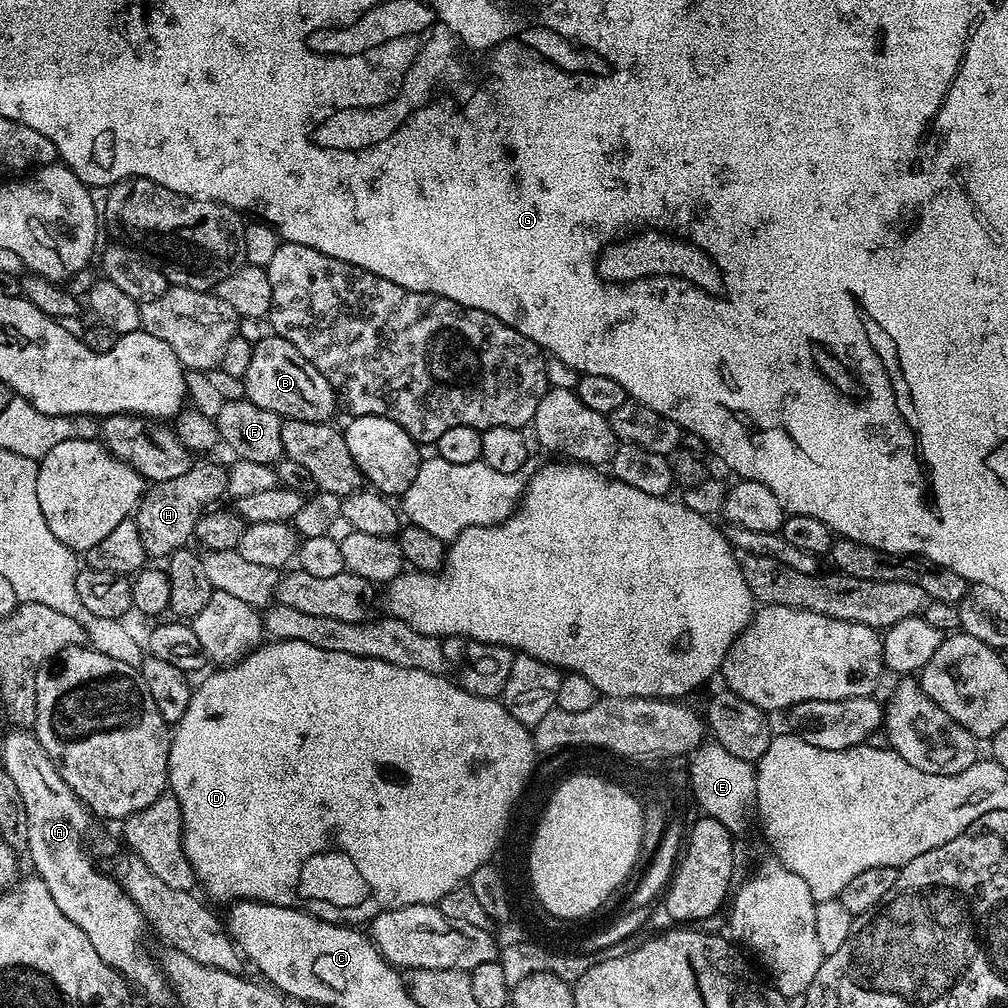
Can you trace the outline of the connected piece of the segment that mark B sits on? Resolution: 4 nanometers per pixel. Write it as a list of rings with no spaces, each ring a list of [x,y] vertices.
[[[266,334],[253,345],[242,384],[245,399],[281,418],[327,423],[335,408],[338,408],[336,392],[325,376],[293,343],[275,334]]]

